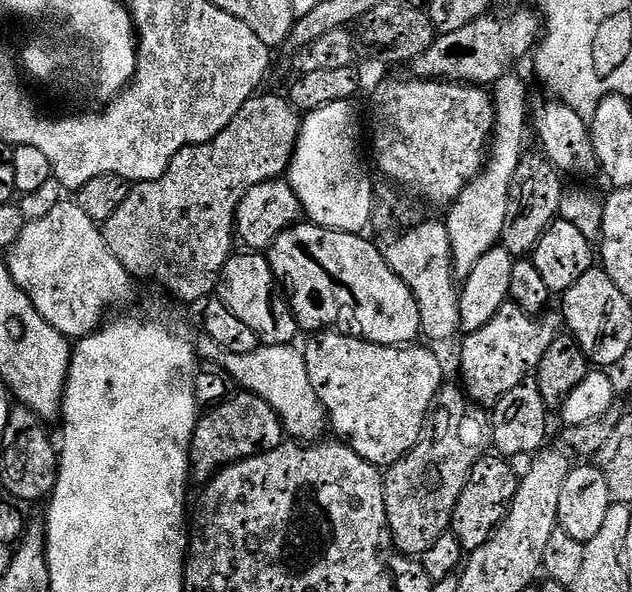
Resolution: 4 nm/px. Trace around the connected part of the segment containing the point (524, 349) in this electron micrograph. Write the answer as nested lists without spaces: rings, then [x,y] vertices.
[[[507,300],[484,328],[463,337],[461,385],[469,401],[471,398],[472,401],[479,402],[474,403],[479,407],[493,407],[494,403],[512,392],[516,384],[537,371],[544,352],[548,352],[548,344],[552,344],[556,336],[555,331],[550,331],[542,324],[526,315],[515,302]]]

